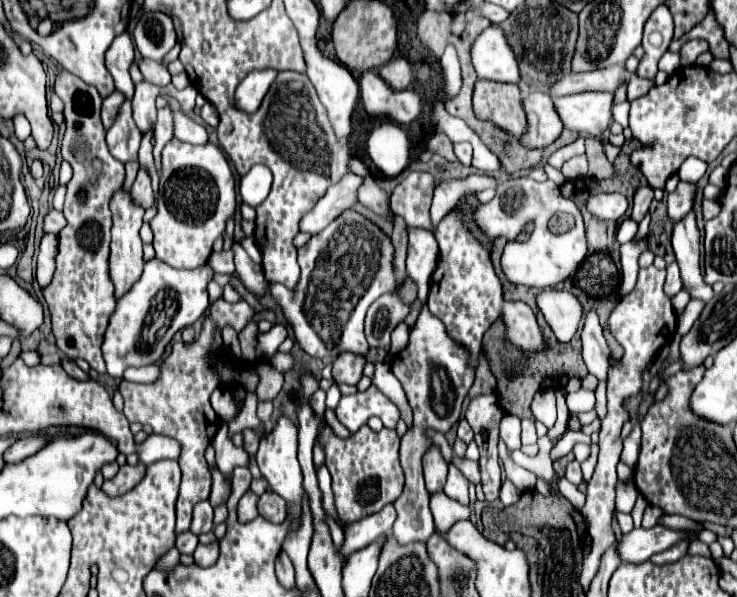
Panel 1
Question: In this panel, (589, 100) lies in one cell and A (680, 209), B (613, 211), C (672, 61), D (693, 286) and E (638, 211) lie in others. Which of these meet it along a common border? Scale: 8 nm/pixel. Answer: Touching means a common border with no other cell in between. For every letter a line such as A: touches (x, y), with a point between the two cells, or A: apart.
A: apart
B: apart
C: apart
D: apart
E: apart

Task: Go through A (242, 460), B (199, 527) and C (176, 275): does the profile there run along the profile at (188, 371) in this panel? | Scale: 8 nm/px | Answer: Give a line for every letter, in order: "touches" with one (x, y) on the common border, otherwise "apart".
A: touches (215, 432)
B: touches (192, 511)
C: touches (166, 352)

